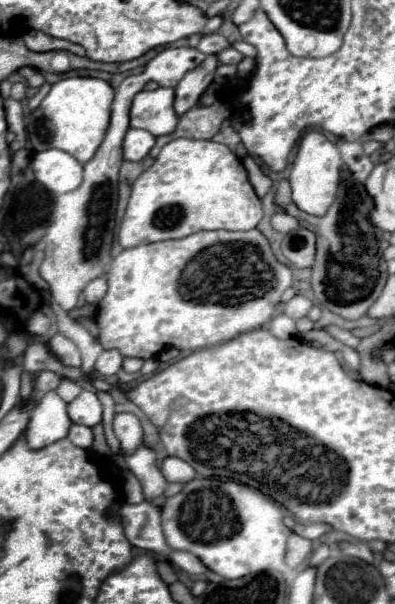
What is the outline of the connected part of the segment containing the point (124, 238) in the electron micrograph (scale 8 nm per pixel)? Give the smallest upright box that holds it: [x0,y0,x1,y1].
[119,139,263,249]

